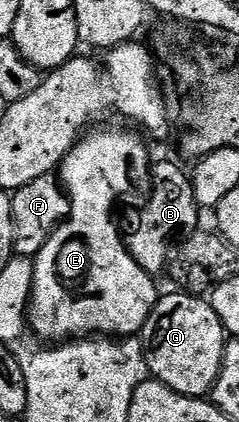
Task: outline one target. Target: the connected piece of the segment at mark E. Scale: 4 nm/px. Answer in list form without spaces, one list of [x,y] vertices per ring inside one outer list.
[[[113,124],[90,129],[77,139],[71,152],[67,152],[61,161],[59,181],[69,196],[69,214],[60,226],[54,228],[47,244],[43,244],[37,257],[32,259],[33,290],[29,294],[27,326],[49,344],[61,344],[69,339],[84,340],[90,336],[122,339],[140,335],[159,297],[157,286],[153,283],[156,282],[154,275],[147,273],[131,256],[125,246],[123,230],[113,219],[117,197],[128,192],[133,178],[150,177],[151,157],[145,147],[146,139],[136,129],[124,130],[121,126],[109,125]]]

